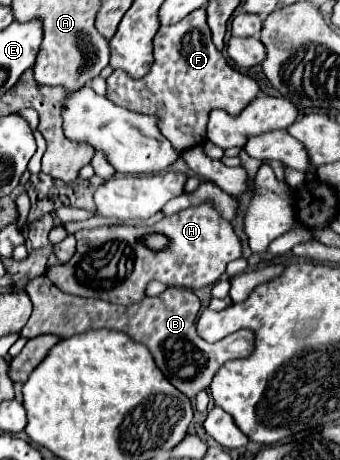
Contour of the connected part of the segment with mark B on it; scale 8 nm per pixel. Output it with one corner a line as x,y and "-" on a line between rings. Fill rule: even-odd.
38,276
26,284
26,292
34,304
34,312
26,326
20,330
22,338
36,338
42,334
54,334
60,338
70,338
88,330
120,330
128,334
134,342
144,344
154,356
156,366
162,374
188,398
194,398
200,390
208,390
210,378
222,362
232,358
250,356
254,350
254,332
238,330
230,340
220,340
216,344
204,342
196,334
196,316
200,310
200,300
192,290
166,288
158,296
144,296
140,302
130,306
116,306
112,302
102,302
96,298
82,298
62,292
48,278
-
186,294
186,296
184,296

